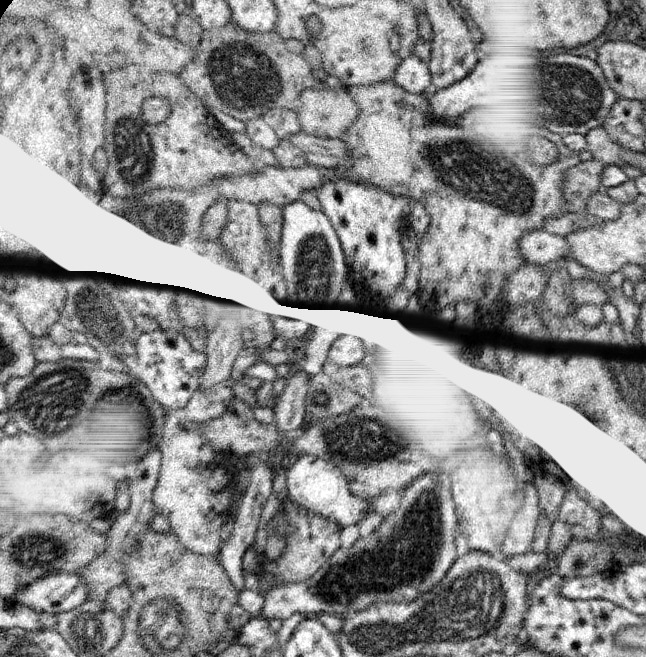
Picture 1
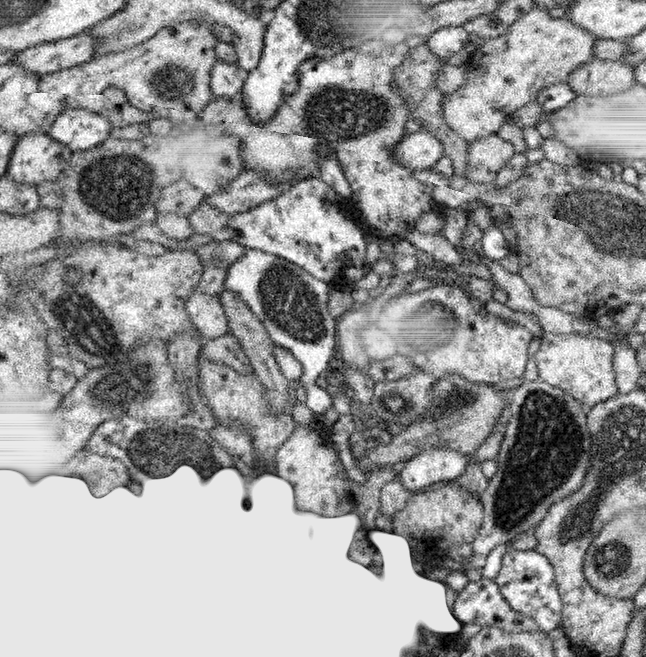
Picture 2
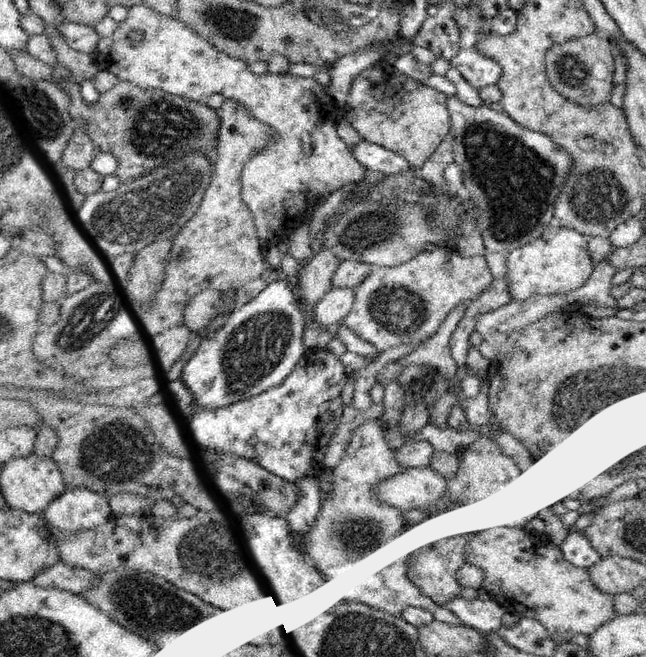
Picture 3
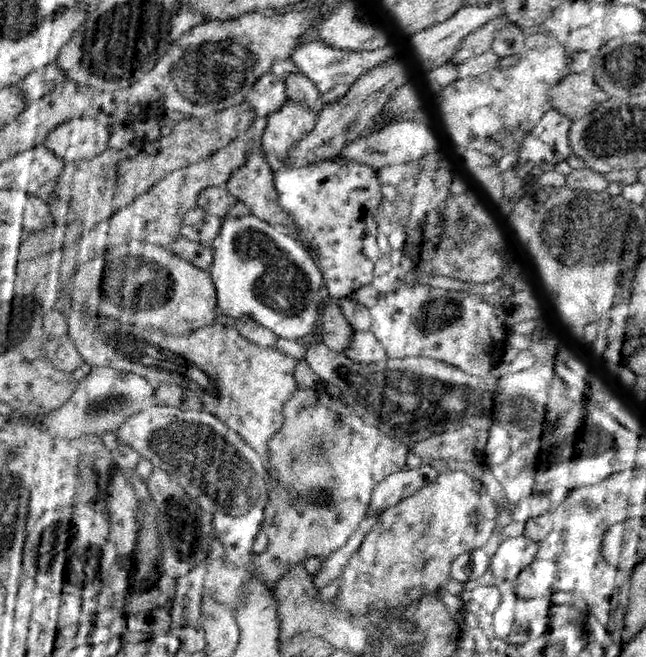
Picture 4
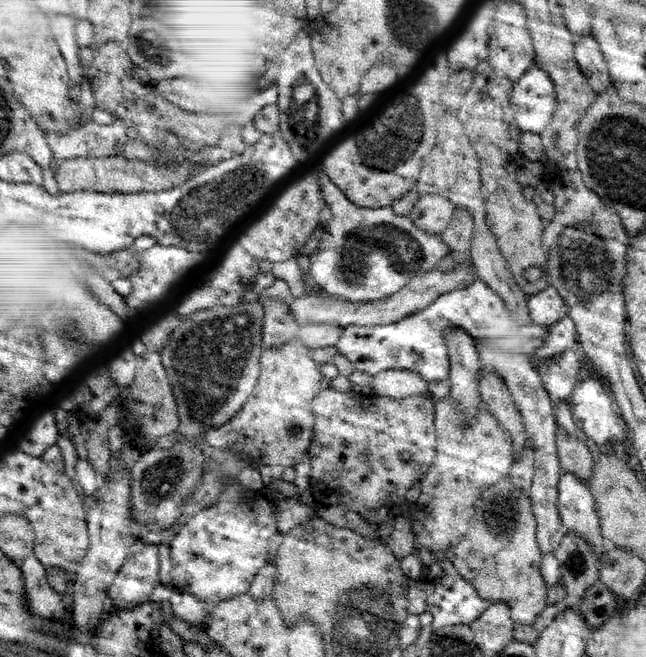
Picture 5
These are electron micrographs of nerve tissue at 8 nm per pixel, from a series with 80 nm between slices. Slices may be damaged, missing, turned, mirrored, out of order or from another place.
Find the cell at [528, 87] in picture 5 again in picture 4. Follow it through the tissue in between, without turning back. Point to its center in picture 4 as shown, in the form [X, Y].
[82, 141]

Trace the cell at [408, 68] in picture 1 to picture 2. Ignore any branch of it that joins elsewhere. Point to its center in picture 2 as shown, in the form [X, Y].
[229, 79]

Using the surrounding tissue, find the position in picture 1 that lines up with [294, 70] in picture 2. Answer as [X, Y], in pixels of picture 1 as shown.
[471, 116]

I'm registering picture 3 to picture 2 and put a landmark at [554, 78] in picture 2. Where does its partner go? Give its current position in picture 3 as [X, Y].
[584, 578]

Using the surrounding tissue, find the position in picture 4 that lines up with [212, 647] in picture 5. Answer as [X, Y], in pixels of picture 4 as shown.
[645, 365]

